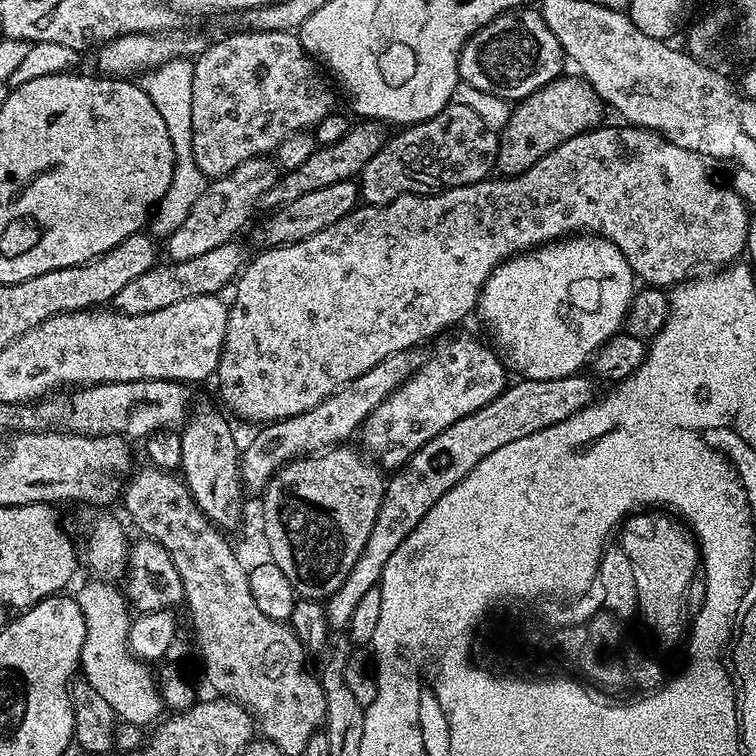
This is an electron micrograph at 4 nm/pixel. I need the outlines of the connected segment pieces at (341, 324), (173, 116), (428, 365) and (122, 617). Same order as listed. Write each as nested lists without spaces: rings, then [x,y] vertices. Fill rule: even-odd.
[[[597,126],[586,132],[579,132],[574,138],[559,144],[550,154],[546,154],[534,166],[516,175],[505,175],[503,178],[489,178],[471,184],[447,188],[445,192],[434,192],[430,196],[399,196],[389,204],[370,204],[357,206],[353,212],[346,214],[334,226],[326,226],[326,230],[318,230],[305,240],[293,244],[283,244],[277,248],[265,247],[249,259],[248,265],[235,281],[236,297],[230,300],[228,321],[226,322],[226,338],[222,346],[220,361],[216,367],[220,376],[220,396],[224,399],[223,407],[233,417],[241,416],[244,420],[260,420],[271,422],[285,420],[294,414],[302,414],[318,402],[322,402],[330,394],[337,392],[343,384],[349,384],[358,374],[366,374],[382,358],[407,348],[423,345],[423,340],[431,341],[439,334],[452,330],[459,320],[477,311],[480,303],[480,292],[490,278],[490,274],[504,260],[512,256],[519,256],[521,252],[528,252],[542,244],[550,244],[553,240],[563,240],[573,234],[591,234],[604,236],[612,240],[618,250],[626,258],[637,277],[644,279],[643,283],[665,290],[685,280],[695,277],[701,270],[719,270],[727,265],[737,263],[745,255],[748,242],[749,205],[727,183],[719,184],[712,177],[709,161],[697,152],[682,150],[682,146],[674,146],[664,136],[651,132],[649,128],[635,126],[620,126],[624,128],[604,128]]]
[[[188,58],[168,60],[164,64],[147,69],[139,77],[138,83],[146,98],[150,98],[154,106],[158,106],[158,114],[162,114],[162,119],[166,121],[166,130],[174,146],[174,178],[170,178],[170,190],[166,190],[166,194],[156,204],[150,217],[151,235],[156,238],[167,238],[174,234],[174,230],[178,230],[178,226],[182,226],[182,222],[186,222],[194,202],[202,198],[206,187],[206,178],[202,170],[198,170],[198,162],[194,162],[194,63]]]
[[[459,332],[441,335],[435,341],[437,344],[432,356],[430,352],[423,366],[406,383],[398,386],[398,390],[391,392],[361,424],[358,440],[364,443],[363,451],[379,464],[381,469],[401,468],[418,449],[426,446],[426,442],[430,442],[430,438],[454,426],[458,418],[466,418],[466,414],[482,410],[482,406],[494,402],[494,398],[498,398],[498,394],[502,394],[504,389],[509,387],[510,379],[508,380],[509,373],[506,371],[505,361],[487,343],[484,345],[482,341],[475,340],[468,332]]]
[[[92,578],[89,584],[75,593],[74,599],[86,618],[86,642],[82,642],[80,668],[83,679],[91,691],[102,694],[106,702],[115,710],[117,717],[132,724],[148,726],[162,712],[162,701],[157,677],[151,672],[145,661],[137,660],[128,649],[128,631],[133,617],[128,616],[130,605],[124,599],[124,593],[119,587],[108,586],[107,581]]]

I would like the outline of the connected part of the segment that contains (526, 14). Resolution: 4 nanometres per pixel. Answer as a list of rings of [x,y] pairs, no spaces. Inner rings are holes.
[[[535,7],[511,8],[482,26],[462,46],[456,71],[463,83],[486,90],[499,100],[519,102],[565,71],[564,47]]]

